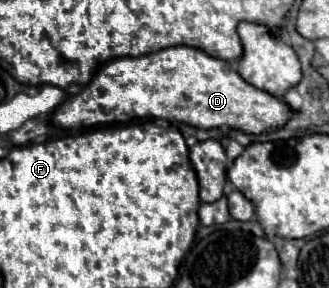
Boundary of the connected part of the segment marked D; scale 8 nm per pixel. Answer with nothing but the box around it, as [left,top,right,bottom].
[53,46,293,134]

